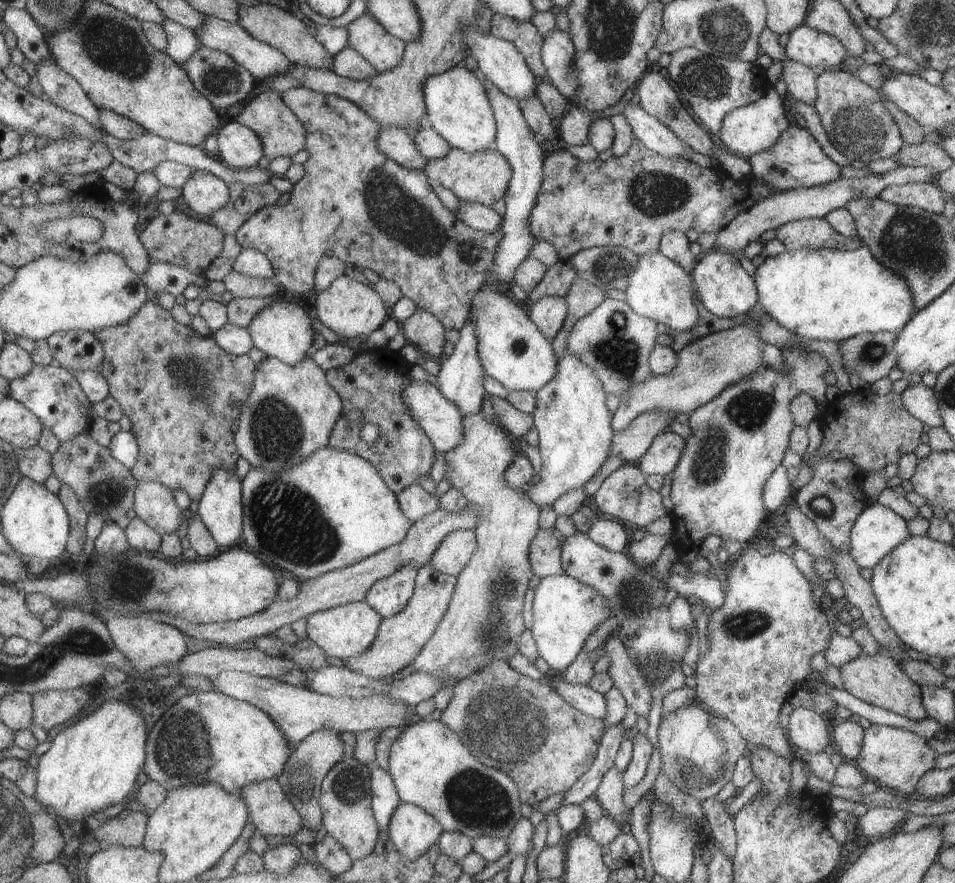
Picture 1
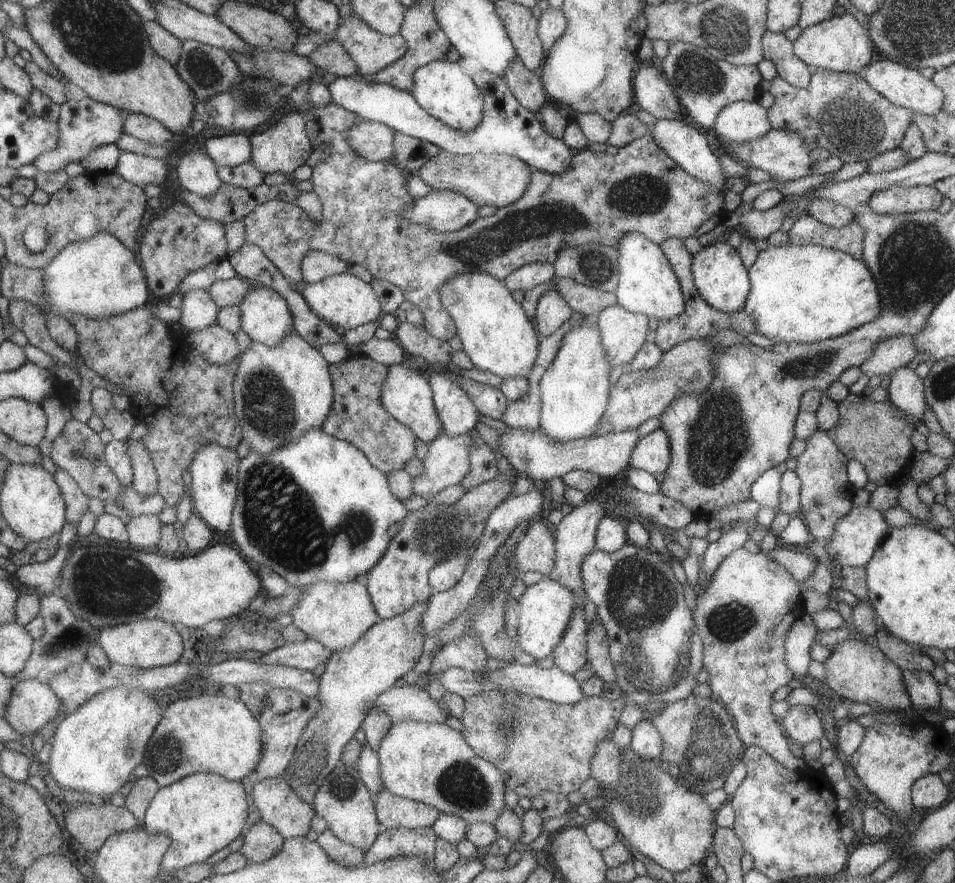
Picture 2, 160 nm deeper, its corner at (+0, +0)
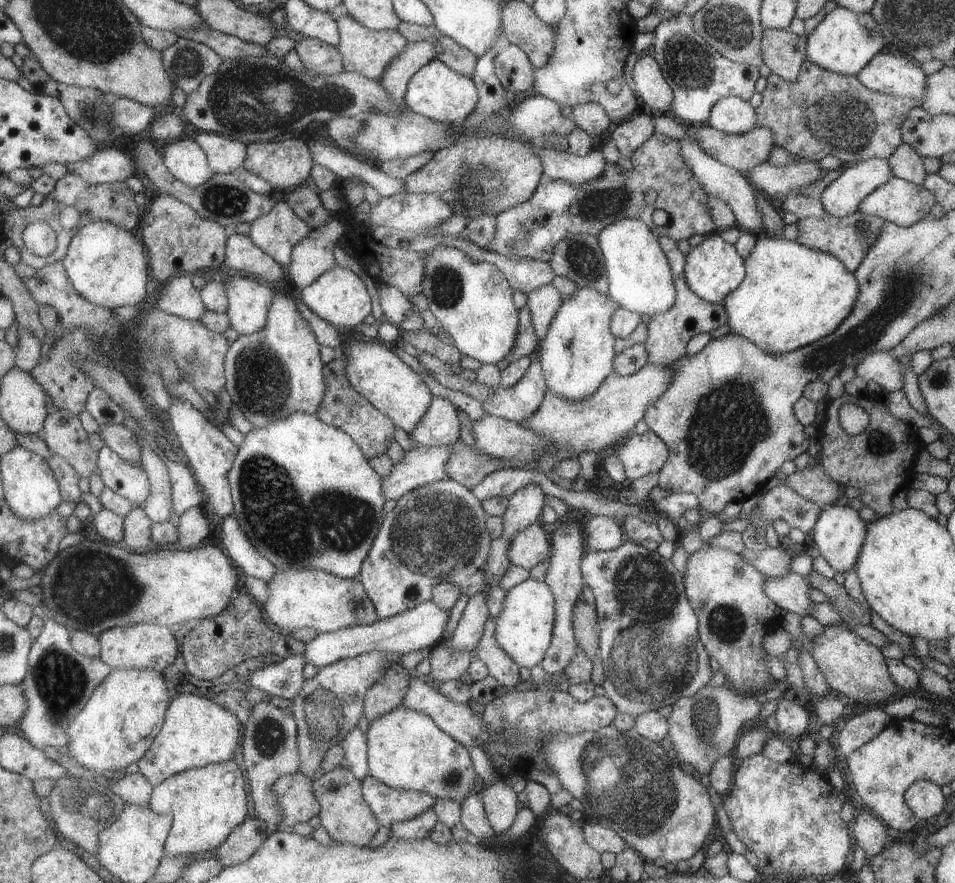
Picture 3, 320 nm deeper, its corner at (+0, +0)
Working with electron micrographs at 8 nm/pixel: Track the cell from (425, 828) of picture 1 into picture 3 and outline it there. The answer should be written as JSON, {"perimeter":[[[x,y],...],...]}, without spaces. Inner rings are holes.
{"perimeter":[[[369,774],[360,783],[362,797],[379,825],[390,826],[394,822],[413,818],[436,801],[424,792],[388,787]]]}

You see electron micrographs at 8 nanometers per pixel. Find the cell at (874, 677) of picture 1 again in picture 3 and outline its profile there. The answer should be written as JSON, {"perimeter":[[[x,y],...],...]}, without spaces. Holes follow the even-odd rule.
{"perimeter":[[[845,623],[823,625],[819,635],[811,640],[810,653],[823,673],[827,684],[832,688],[833,692],[840,692],[841,696],[848,702],[879,702],[886,704],[891,701],[893,694],[899,694],[898,686],[891,680],[887,667],[885,666],[885,657],[881,655],[881,651],[863,640],[858,634],[855,634]]]}

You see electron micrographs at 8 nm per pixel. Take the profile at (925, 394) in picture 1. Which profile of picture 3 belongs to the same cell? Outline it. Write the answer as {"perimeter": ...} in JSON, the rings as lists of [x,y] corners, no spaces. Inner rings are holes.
{"perimeter":[[[875,351],[868,354],[854,366],[856,376],[866,382],[873,380],[885,393],[902,390],[902,372],[897,359],[888,351]]]}

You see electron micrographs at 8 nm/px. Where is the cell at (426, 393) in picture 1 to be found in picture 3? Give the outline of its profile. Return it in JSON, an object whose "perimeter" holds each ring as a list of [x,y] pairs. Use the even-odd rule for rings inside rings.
{"perimeter":[[[345,332],[341,338],[340,354],[344,355],[344,374],[350,387],[382,412],[395,427],[410,433],[433,399],[421,376],[375,338],[365,339],[353,332]]]}

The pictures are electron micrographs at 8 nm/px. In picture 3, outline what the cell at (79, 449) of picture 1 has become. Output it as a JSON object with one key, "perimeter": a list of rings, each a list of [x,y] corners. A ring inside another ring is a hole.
{"perimeter":[[[54,408],[46,415],[42,431],[48,450],[63,457],[78,476],[88,479],[97,472],[96,452],[89,448],[88,432],[83,430],[77,416],[64,408]]]}

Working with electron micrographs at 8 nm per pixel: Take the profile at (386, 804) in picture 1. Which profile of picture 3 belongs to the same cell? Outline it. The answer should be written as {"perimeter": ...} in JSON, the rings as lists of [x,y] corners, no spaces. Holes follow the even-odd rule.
{"perimeter":[[[353,725],[338,742],[343,749],[343,756],[346,760],[345,766],[351,771],[351,774],[362,781],[364,776],[368,775],[368,764],[366,759],[366,736],[357,725]]]}

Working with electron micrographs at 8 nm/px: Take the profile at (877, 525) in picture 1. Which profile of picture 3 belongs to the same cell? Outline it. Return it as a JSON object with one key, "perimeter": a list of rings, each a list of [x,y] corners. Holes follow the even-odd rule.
{"perimeter":[[[829,505],[819,513],[812,530],[811,538],[819,550],[819,554],[835,572],[853,569],[858,557],[859,547],[866,533],[866,523],[859,519],[857,511],[847,505]]]}

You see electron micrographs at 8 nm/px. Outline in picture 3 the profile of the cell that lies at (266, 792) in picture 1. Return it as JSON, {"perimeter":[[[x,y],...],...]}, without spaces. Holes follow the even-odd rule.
{"perimeter":[[[295,771],[279,776],[272,784],[272,791],[278,798],[282,824],[278,830],[290,830],[298,822],[307,822],[320,811],[320,806],[312,793],[312,780]]]}

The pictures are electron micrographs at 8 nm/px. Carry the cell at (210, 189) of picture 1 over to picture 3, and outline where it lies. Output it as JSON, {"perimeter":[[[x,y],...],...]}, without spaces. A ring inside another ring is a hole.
{"perimeter":[[[187,136],[159,145],[166,169],[183,184],[194,187],[213,174],[199,145]]]}

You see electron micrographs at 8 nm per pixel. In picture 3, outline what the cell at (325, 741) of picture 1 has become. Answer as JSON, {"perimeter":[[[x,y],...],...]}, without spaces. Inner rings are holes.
{"perimeter":[[[371,651],[326,664],[312,678],[303,681],[299,692],[290,700],[300,760],[297,771],[311,780],[317,776],[316,770],[323,755],[334,744],[338,744],[353,725],[357,725],[357,720],[362,715],[362,700],[367,688],[391,663],[398,662],[399,657],[395,653]]]}

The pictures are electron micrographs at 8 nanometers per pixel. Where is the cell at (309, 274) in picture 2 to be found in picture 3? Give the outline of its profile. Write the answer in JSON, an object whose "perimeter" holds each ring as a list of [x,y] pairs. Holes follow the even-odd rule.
{"perimeter":[[[331,219],[326,225],[309,229],[308,233],[290,250],[290,261],[288,262],[287,272],[291,282],[297,288],[303,288],[319,276],[320,272],[325,272],[328,268],[333,268],[335,258],[333,257],[333,248],[343,237],[345,230],[342,219]]]}

